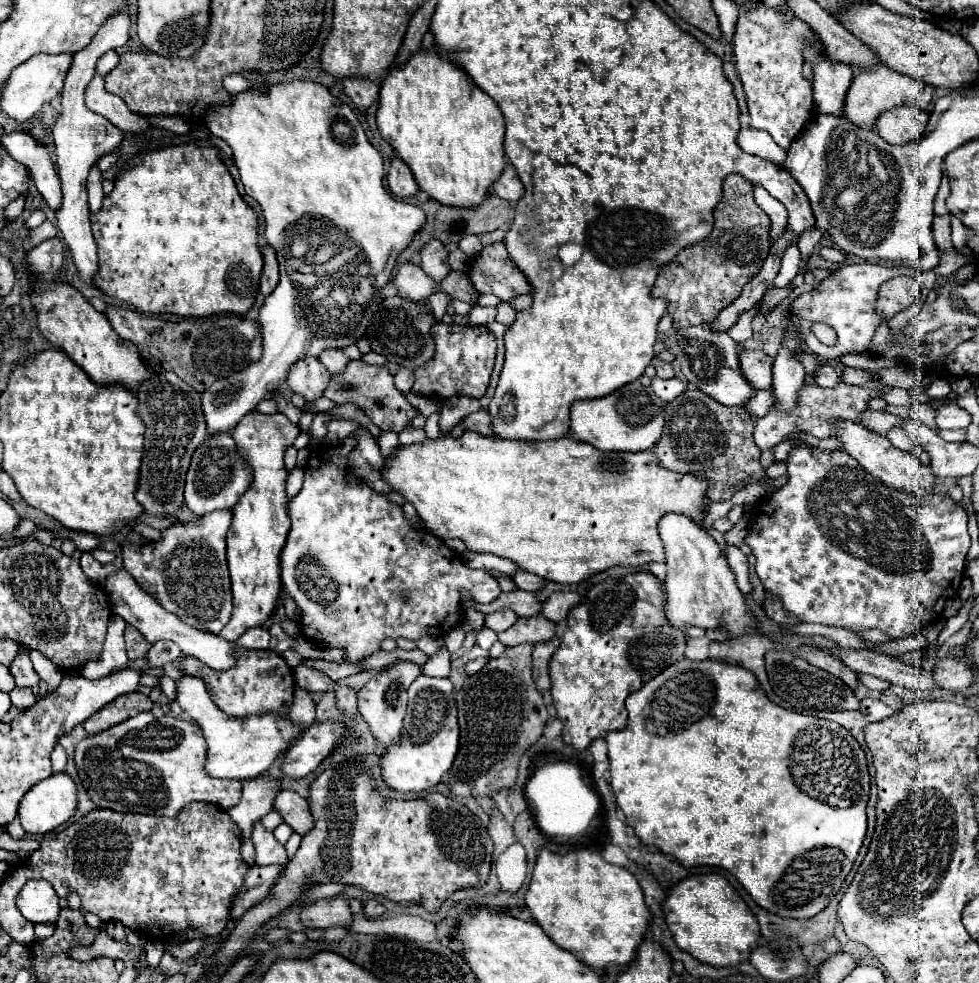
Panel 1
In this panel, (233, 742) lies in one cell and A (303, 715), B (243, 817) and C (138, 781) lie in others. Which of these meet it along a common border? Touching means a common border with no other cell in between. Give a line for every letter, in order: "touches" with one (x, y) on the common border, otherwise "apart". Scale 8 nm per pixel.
A: touches (295, 722)
B: touches (254, 777)
C: touches (205, 754)

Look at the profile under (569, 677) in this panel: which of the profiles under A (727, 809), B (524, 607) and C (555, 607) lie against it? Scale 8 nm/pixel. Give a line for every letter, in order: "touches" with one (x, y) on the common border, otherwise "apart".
A: touches (638, 690)
B: apart
C: touches (570, 609)

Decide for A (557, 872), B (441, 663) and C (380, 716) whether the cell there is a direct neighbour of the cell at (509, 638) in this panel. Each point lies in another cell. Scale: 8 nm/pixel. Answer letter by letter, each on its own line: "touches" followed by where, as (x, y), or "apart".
A: apart
B: apart
C: apart

